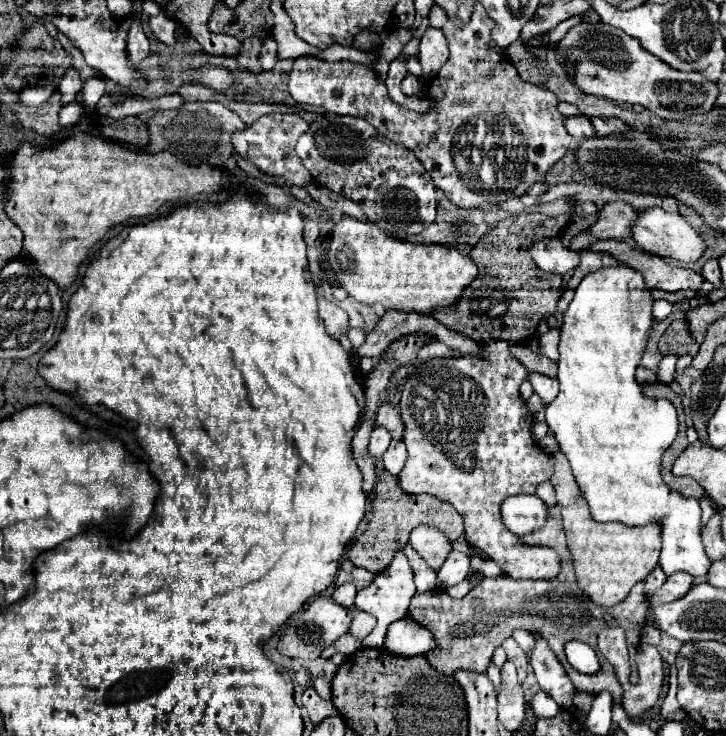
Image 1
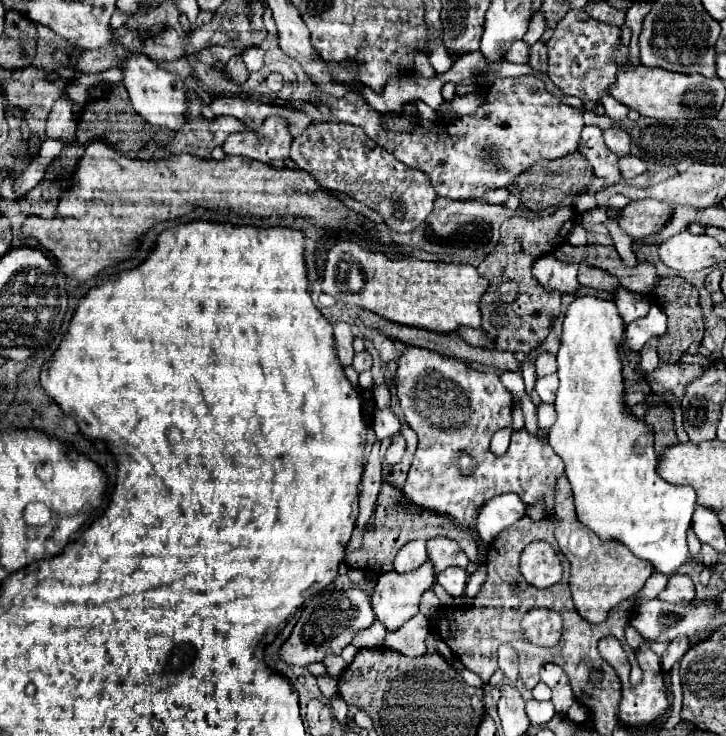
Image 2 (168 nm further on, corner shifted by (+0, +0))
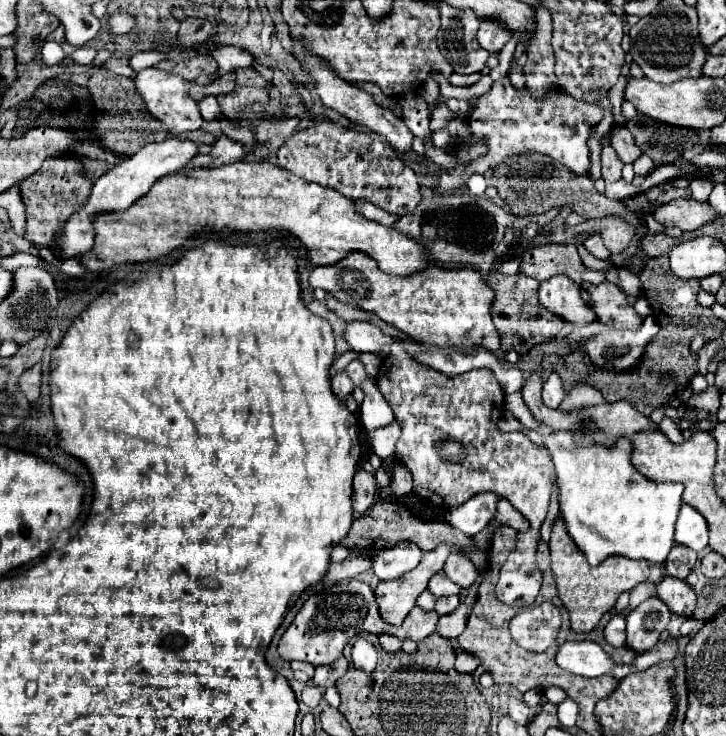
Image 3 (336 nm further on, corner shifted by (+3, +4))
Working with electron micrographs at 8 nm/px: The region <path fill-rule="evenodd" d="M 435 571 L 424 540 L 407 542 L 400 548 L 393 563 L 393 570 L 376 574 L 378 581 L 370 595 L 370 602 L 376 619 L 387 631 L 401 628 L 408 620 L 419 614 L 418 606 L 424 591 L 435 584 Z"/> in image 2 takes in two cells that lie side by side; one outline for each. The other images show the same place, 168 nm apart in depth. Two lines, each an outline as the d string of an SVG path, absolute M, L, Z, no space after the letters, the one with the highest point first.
M424 540L407 542L400 548L393 563L394 571L398 573L408 572L419 568L429 561L429 556Z
M427 561L415 570L398 573L393 570L376 574L378 581L370 595L370 602L376 619L382 623L387 631L401 628L408 620L419 614L418 606L424 591L435 584L435 571L432 561Z

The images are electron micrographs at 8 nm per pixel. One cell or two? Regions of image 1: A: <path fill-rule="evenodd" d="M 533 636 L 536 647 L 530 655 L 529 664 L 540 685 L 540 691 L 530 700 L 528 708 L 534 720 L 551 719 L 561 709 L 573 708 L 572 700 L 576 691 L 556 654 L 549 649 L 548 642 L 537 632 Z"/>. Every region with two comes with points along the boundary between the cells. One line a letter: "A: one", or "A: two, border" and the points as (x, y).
A: two, border (540, 691), (549, 695), (561, 708)

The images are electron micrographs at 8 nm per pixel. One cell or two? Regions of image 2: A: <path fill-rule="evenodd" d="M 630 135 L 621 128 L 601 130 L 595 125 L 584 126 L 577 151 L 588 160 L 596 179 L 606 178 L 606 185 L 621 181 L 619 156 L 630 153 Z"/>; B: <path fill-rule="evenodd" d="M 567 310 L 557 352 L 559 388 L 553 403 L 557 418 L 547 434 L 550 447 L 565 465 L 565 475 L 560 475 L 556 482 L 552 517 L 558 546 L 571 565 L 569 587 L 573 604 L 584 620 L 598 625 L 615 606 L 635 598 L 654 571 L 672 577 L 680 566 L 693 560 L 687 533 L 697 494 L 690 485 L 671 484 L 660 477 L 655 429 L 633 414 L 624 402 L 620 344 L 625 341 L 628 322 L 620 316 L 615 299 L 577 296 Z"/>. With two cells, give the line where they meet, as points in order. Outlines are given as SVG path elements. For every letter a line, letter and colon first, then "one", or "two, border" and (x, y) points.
A: two, border (603, 130), (602, 138), (605, 145), (618, 157)
B: two, border (565, 475), (571, 487), (577, 518), (602, 540), (621, 541), (655, 570)

